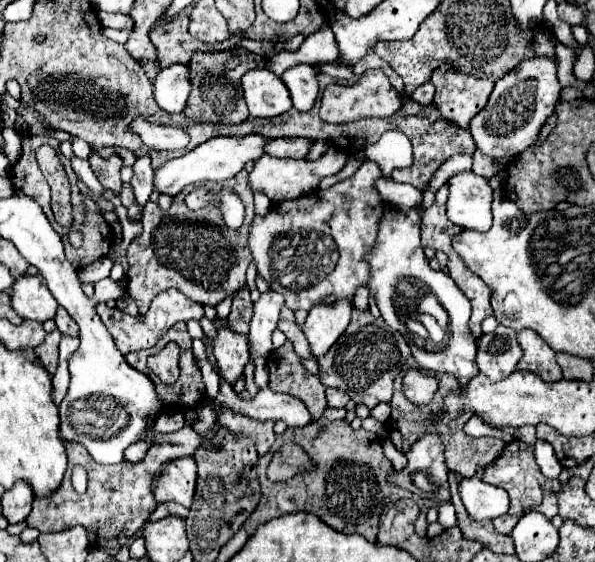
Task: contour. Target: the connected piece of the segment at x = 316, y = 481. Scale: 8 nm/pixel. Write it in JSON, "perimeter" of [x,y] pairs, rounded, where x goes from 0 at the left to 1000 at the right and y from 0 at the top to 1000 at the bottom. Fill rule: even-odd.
{"perimeter":[[[524,749],[524,756],[511,756],[504,763],[484,760],[474,774],[467,774],[454,806],[437,813],[434,820],[434,849],[440,863],[440,888],[430,909],[410,931],[417,952],[427,952],[427,941],[461,920],[514,909],[538,920],[548,934],[582,952],[608,952],[622,966],[632,966],[639,916],[652,895],[666,895],[669,888],[689,884],[699,888],[686,870],[676,870],[662,859],[652,859],[652,845],[659,842],[659,824],[645,813],[642,792],[635,778],[615,763],[592,763],[582,749]],[[494,785],[508,792],[508,799],[531,820],[531,842],[511,842],[484,859],[454,859],[447,849],[447,831],[457,810],[471,794]],[[582,859],[582,863],[578,863]]]}

